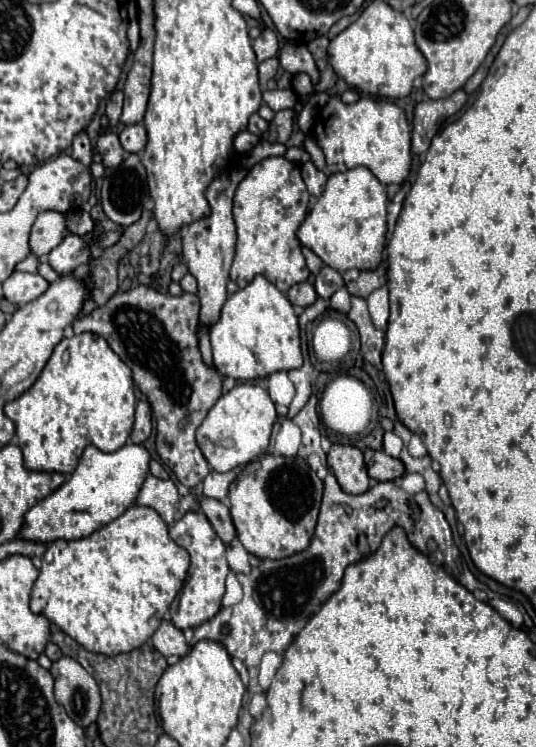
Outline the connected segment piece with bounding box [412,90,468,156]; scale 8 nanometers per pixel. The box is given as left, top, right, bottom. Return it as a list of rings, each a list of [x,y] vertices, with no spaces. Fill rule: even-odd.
[[[458,90],[444,100],[424,100],[414,110],[412,154],[424,154],[440,126],[466,104],[466,92]]]

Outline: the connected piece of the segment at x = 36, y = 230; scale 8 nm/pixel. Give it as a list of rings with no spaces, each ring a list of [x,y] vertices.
[[[52,210],[40,212],[30,234],[30,252],[38,258],[46,256],[62,242],[64,230],[66,230],[66,220],[60,212],[52,212]]]

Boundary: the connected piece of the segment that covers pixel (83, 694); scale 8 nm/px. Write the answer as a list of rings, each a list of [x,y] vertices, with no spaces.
[[[62,656],[50,668],[54,676],[56,702],[82,728],[96,722],[100,712],[100,690],[96,680],[70,656]]]

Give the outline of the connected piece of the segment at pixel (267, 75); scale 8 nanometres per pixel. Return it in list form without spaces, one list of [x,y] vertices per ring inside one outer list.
[[[270,58],[270,60],[260,62],[258,70],[260,70],[260,88],[266,90],[266,82],[268,82],[270,78],[274,78],[274,74],[276,74],[276,70],[278,70],[278,58]]]

